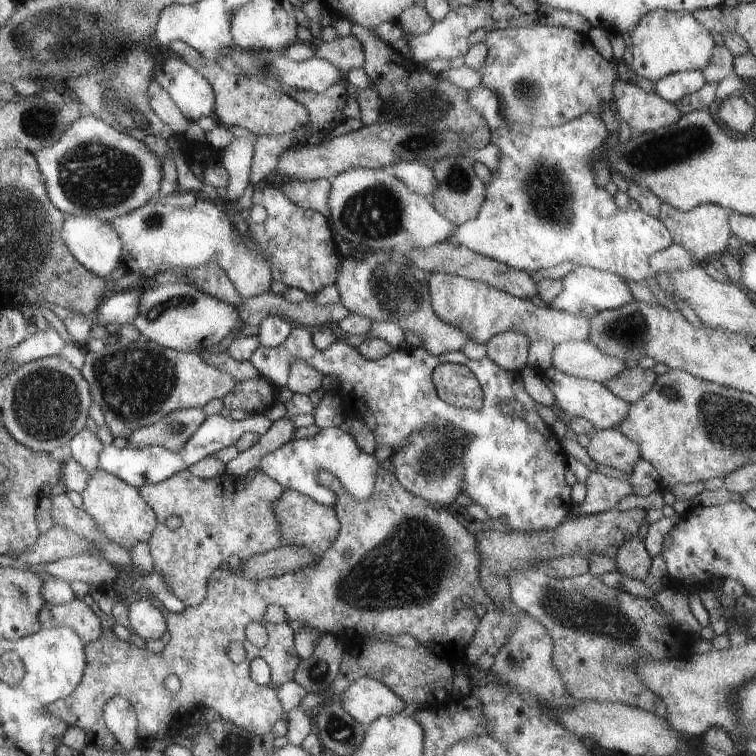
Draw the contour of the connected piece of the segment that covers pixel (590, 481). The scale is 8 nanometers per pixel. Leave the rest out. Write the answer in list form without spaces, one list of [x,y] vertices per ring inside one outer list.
[[[595,470],[587,476],[583,484],[585,484],[585,500],[579,504],[579,516],[591,516],[613,510],[617,508],[621,498],[635,494],[629,478],[621,474],[609,478]]]

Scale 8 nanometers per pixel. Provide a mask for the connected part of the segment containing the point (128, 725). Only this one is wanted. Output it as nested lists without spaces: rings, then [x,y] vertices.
[[[121,696],[109,698],[101,708],[101,718],[105,722],[105,728],[115,736],[115,742],[123,748],[125,754],[137,746],[135,708],[129,704],[129,700]]]

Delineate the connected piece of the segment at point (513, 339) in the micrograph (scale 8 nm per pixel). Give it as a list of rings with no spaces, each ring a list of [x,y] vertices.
[[[505,332],[493,336],[487,344],[487,360],[501,366],[507,372],[519,372],[525,366],[529,340],[519,332]]]

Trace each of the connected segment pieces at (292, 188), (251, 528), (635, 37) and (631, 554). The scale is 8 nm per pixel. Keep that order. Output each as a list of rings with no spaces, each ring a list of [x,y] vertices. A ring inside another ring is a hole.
[[[277,180],[275,182],[285,196],[305,208],[305,210],[315,210],[329,218],[329,208],[327,208],[327,198],[329,198],[329,188],[331,180],[311,180],[311,182],[299,182],[299,180]]]
[[[181,470],[163,482],[139,488],[141,498],[157,516],[157,526],[147,540],[153,570],[161,574],[171,594],[179,598],[185,608],[203,602],[209,576],[229,556],[247,560],[283,544],[277,530],[279,524],[273,516],[273,502],[283,494],[283,490],[285,488],[279,482],[267,478],[261,470],[257,470],[249,482],[229,474],[199,480],[187,470]],[[167,516],[181,518],[179,528],[165,528]]]
[[[651,10],[639,18],[635,28],[631,30],[631,54],[633,54],[633,72],[653,84],[663,76],[677,72],[695,72],[703,70],[713,56],[713,40],[705,26],[701,26],[693,14],[687,12],[667,12],[667,10]]]
[[[637,534],[625,542],[617,552],[615,552],[615,568],[621,576],[629,576],[633,580],[647,582],[649,580],[649,566],[651,566],[651,556],[645,550],[643,540],[637,538]]]

